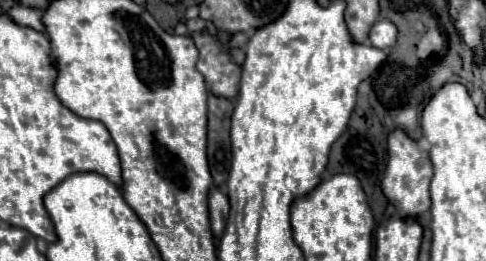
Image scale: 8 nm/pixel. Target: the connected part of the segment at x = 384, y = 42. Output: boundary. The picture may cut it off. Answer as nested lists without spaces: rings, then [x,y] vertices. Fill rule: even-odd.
[[[387,19],[377,21],[369,33],[369,39],[371,45],[377,49],[391,49],[397,41],[397,27]]]

